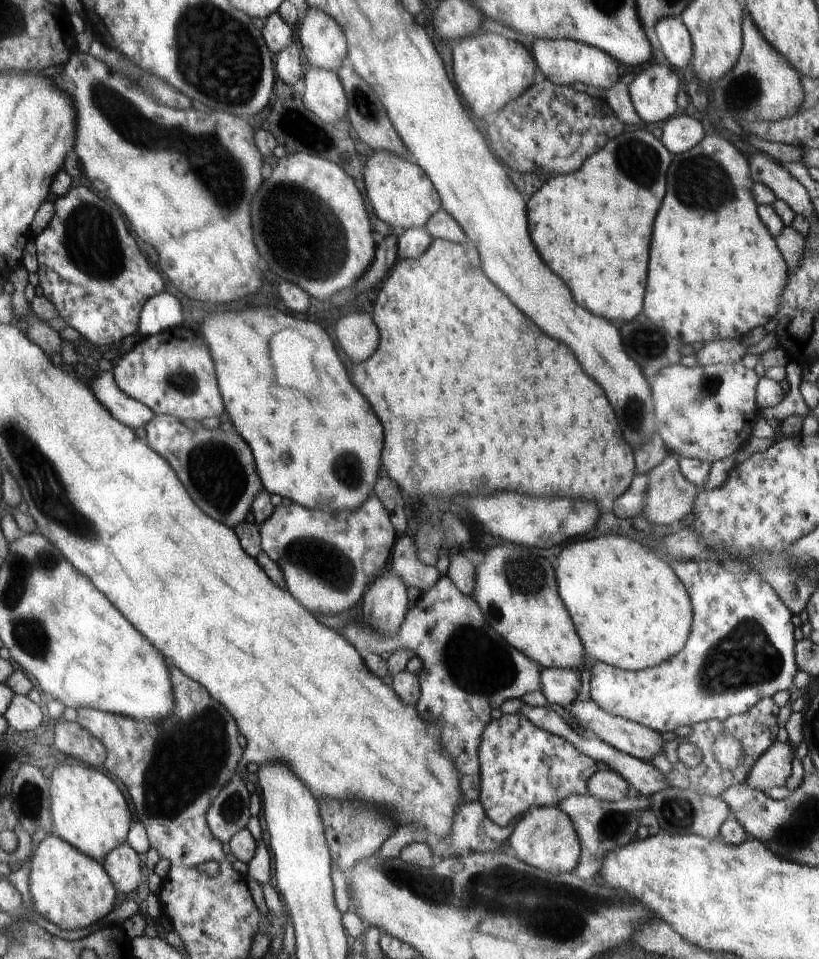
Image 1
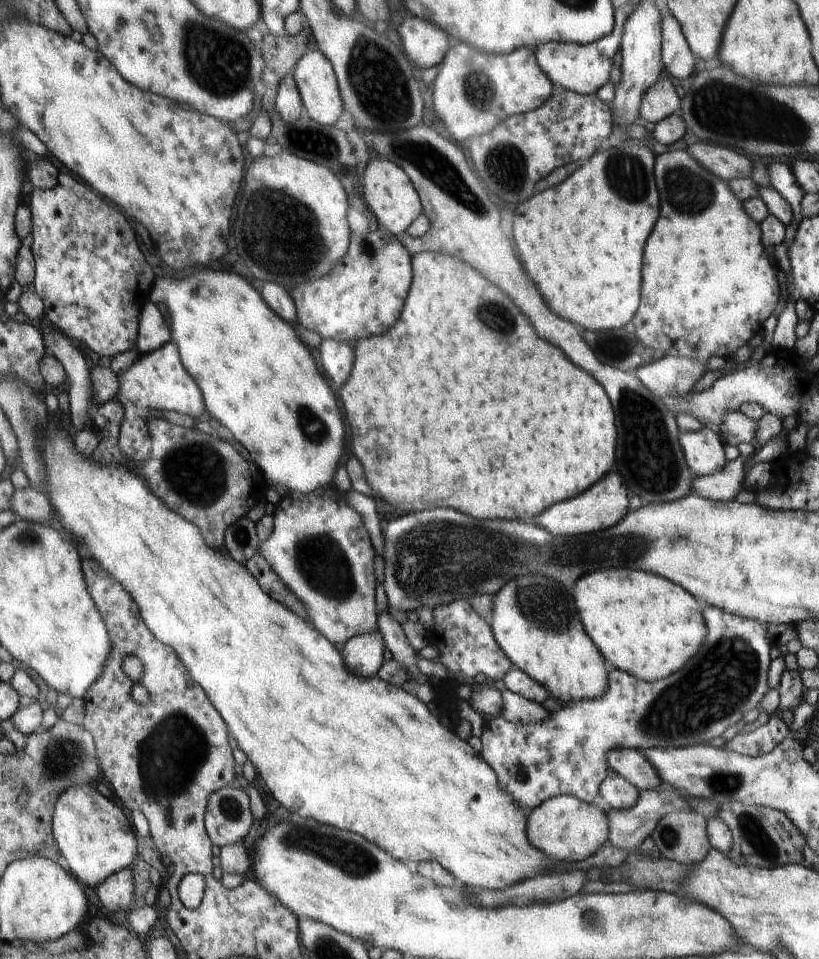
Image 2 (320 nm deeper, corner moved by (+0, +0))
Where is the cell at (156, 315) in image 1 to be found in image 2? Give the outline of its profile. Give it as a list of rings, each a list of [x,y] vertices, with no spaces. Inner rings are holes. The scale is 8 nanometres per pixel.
[[[153,302],[144,306],[139,322],[137,344],[134,346],[138,354],[151,353],[171,340],[171,330],[164,324],[164,316]]]

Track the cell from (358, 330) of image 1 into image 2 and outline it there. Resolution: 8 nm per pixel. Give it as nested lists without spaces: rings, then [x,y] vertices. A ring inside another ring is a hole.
[[[338,339],[323,340],[317,352],[324,367],[324,374],[332,381],[332,386],[341,390],[354,370],[354,344]]]

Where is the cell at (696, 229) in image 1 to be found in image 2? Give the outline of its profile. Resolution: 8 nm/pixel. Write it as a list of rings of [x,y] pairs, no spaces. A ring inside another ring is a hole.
[[[687,150],[667,151],[660,155],[660,166],[656,166],[656,182],[660,182],[660,194],[664,194],[664,210],[660,210],[660,226],[656,226],[656,234],[652,234],[652,242],[648,242],[648,254],[644,254],[644,302],[640,302],[640,310],[632,319],[636,336],[644,346],[661,350],[665,355],[685,356],[695,361],[708,362],[712,356],[730,356],[740,346],[748,344],[750,338],[762,330],[762,322],[774,312],[778,306],[780,286],[776,280],[776,272],[764,254],[762,246],[762,230],[744,210],[744,202],[732,192],[728,182],[704,168]]]

